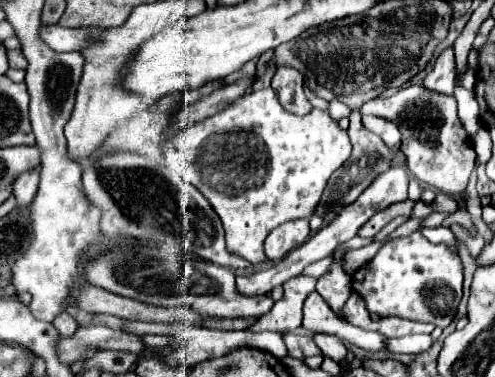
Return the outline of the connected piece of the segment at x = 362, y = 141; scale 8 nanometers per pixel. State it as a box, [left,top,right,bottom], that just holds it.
[317,110,395,224]

